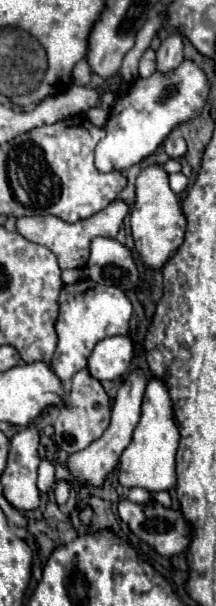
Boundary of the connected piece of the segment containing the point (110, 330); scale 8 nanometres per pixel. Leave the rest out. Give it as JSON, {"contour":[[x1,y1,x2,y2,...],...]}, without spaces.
{"contour":[[86,280,64,286,60,292,60,316,56,322,58,348,50,362,50,366,54,368,58,378,62,382,66,382,78,370,86,368,88,356,100,340,104,340,108,336,128,334,130,316,132,316,132,304,130,304,128,296,116,286,90,284]]}

